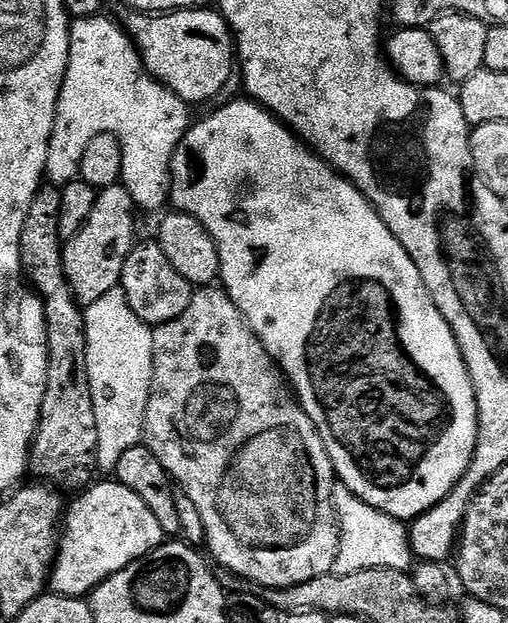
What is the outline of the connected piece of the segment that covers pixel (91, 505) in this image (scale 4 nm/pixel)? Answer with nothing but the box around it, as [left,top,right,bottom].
[48,479,167,598]

